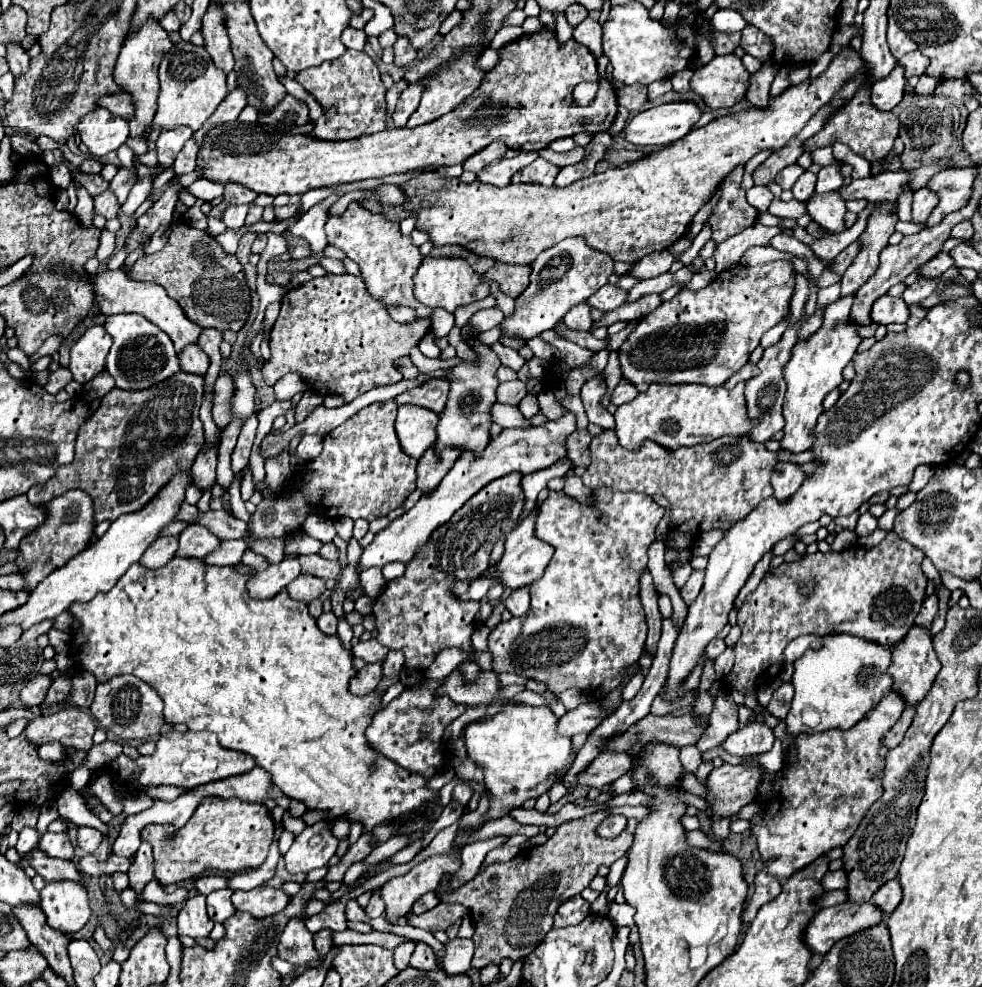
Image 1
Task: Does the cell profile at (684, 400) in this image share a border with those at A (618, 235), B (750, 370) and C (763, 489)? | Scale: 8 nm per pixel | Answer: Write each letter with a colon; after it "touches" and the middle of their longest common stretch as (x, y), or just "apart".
A: apart
B: touches (734, 386)
C: touches (643, 441)

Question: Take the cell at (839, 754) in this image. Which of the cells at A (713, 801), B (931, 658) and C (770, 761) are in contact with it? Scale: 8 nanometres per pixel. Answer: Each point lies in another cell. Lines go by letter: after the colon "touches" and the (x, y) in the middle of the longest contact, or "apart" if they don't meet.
A: touches (760, 778)
B: touches (900, 694)
C: touches (765, 769)

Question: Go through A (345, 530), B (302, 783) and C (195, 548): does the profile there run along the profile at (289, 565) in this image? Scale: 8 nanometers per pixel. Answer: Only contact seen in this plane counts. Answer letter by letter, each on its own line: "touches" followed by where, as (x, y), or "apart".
A: apart
B: touches (260, 598)
C: apart

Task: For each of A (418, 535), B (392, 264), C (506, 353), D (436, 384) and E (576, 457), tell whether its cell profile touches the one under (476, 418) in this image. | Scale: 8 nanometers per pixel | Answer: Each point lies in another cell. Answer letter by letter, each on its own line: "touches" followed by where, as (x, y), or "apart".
A: touches (481, 453)
B: apart
C: touches (496, 355)
D: touches (446, 396)
E: apart

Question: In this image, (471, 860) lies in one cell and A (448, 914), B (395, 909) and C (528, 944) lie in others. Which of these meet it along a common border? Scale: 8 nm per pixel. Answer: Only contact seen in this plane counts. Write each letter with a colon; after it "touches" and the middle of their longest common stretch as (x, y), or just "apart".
A: apart
B: touches (460, 865)
C: touches (460, 884)

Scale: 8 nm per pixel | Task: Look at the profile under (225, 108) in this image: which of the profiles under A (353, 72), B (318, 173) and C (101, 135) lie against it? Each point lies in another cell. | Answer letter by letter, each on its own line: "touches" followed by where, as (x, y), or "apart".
A: apart
B: touches (214, 128)
C: apart

